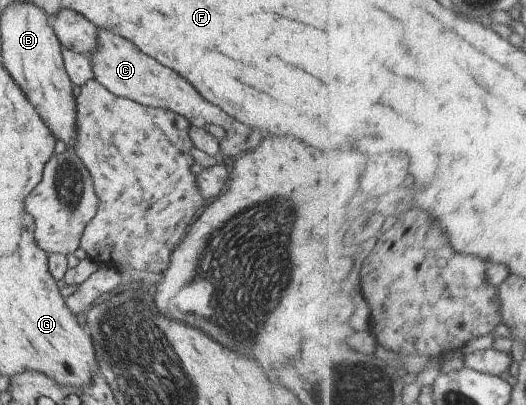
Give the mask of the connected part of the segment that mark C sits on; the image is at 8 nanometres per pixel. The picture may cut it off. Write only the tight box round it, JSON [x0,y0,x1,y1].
[88,29,260,157]

